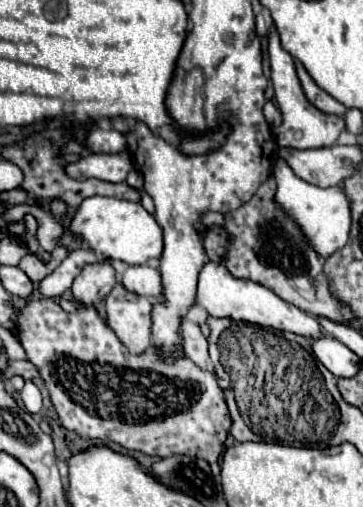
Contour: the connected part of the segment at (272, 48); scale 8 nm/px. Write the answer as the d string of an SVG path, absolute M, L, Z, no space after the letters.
M272 26L270 34L268 34L270 42L268 42L268 54L270 54L270 70L272 70L272 84L274 84L274 94L276 94L276 102L280 106L282 112L282 124L280 128L274 130L274 138L278 142L278 146L282 148L294 148L294 150L310 150L310 148L326 148L332 146L338 138L338 134L344 130L344 118L342 116L334 116L334 114L324 114L318 108L314 108L302 86L300 80L296 76L296 68L294 68L294 58L290 56L290 52L286 52L280 44L280 36L276 32L276 28Z

